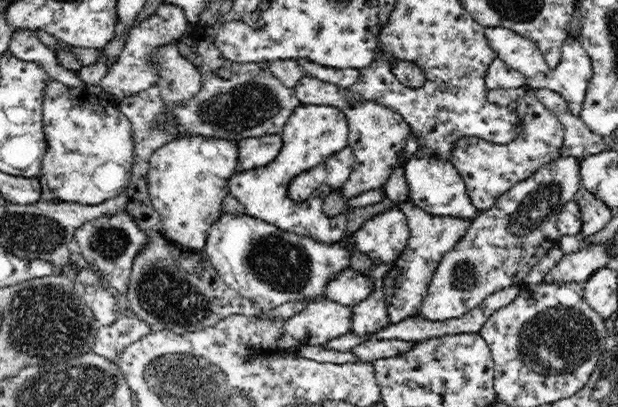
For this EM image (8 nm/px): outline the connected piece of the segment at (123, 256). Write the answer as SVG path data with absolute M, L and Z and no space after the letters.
M126 212L105 214L101 218L84 222L75 231L74 239L85 261L102 277L105 284L116 288L123 297L126 296L133 260L149 244L148 236L135 224L134 218Z

